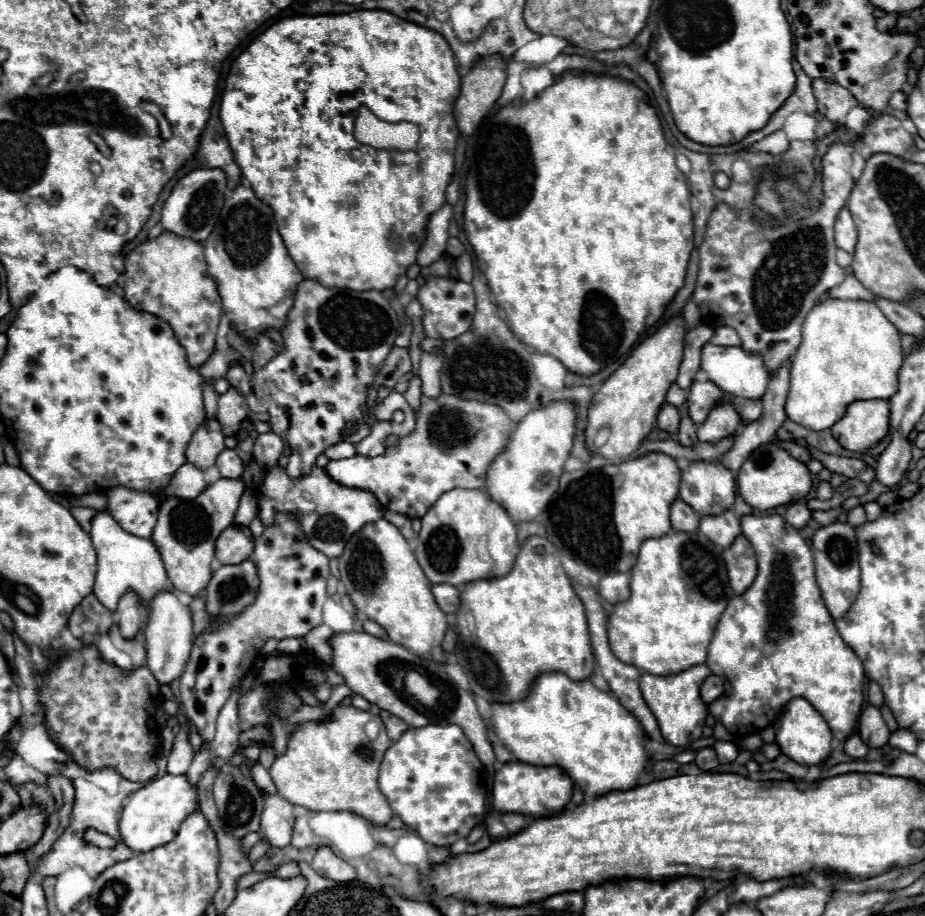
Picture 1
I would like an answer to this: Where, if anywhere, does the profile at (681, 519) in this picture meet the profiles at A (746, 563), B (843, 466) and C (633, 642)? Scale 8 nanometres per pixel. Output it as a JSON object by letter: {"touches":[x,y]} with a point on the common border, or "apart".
{"A":"apart","B":"apart","C":{"touches":[685,532]}}

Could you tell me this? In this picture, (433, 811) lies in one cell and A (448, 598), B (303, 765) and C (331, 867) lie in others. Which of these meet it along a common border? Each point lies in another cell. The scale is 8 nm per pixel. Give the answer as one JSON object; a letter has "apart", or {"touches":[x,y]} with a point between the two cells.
{"A":"apart","B":{"touches":[378,782]},"C":"apart"}

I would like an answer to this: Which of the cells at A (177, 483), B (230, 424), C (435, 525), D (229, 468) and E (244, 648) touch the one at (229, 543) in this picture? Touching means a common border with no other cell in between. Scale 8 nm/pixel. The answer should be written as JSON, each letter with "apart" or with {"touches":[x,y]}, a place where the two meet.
{"A":"apart","B":"apart","C":"apart","D":"apart","E":{"touches":[253,547]}}

